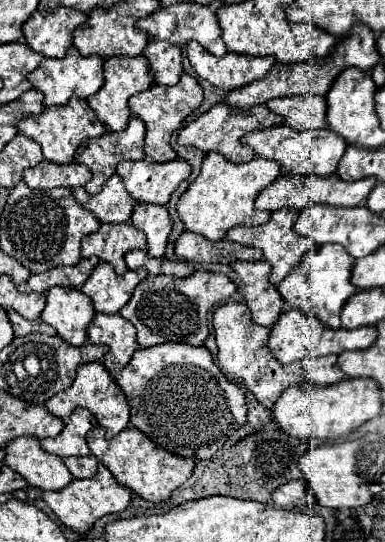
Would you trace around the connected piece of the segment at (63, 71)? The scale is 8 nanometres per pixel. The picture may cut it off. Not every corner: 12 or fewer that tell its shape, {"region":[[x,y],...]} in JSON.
{"region":[[43,58],[27,78],[45,106],[87,98],[105,82],[103,58]]}

